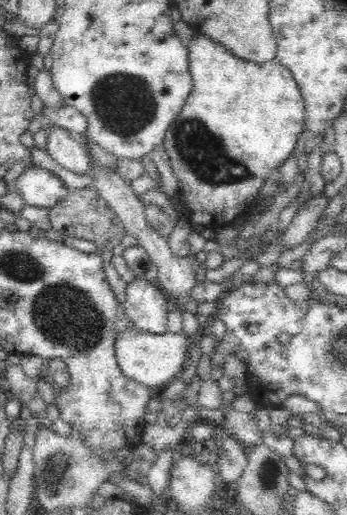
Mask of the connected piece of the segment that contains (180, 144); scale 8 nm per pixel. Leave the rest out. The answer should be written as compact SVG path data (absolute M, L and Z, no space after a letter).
M194 34L187 49L189 71L193 87L186 102L183 104L182 110L178 113L174 122L170 125L170 129L166 132L163 146L168 153L170 168L172 168L176 180L178 180L178 194L181 197L185 209L190 210L196 208L196 212L210 214L210 216L212 216L212 222L208 227L213 229L234 228L234 226L240 226L241 229L244 223L249 222L253 217L256 197L259 196L262 186L264 186L269 178L273 177L278 168L292 155L292 151L299 140L299 135L305 130L305 106L303 98L292 73L276 60L271 60L269 63L264 64L248 62L232 54L232 52L228 51L228 49L219 42L200 34Z

